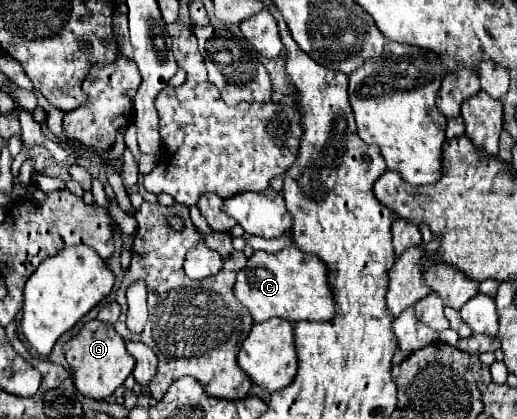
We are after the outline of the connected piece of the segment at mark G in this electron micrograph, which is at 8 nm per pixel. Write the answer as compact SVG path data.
M99 319L87 321L81 331L65 345L65 359L73 369L73 383L77 391L89 399L107 399L131 375L135 359L125 349L125 339L113 329L111 323Z

